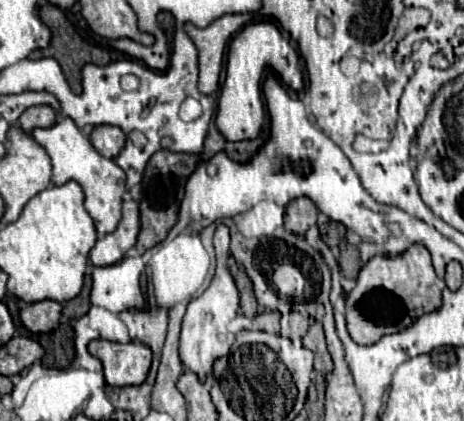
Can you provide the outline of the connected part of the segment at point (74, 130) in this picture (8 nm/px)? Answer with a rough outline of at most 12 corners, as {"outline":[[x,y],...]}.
{"outline":[[69,117],[31,135],[55,185],[77,181],[99,235],[121,219],[125,171]]}

